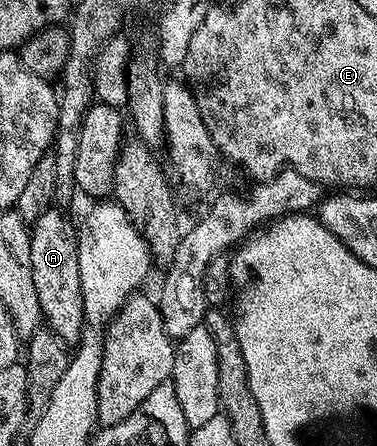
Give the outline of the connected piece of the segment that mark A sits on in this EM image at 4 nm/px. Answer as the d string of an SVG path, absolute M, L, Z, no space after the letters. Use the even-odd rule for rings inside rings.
M50 208L32 221L29 231L33 286L36 287L44 323L68 344L76 343L82 337L86 321L76 225L71 224L57 208Z

